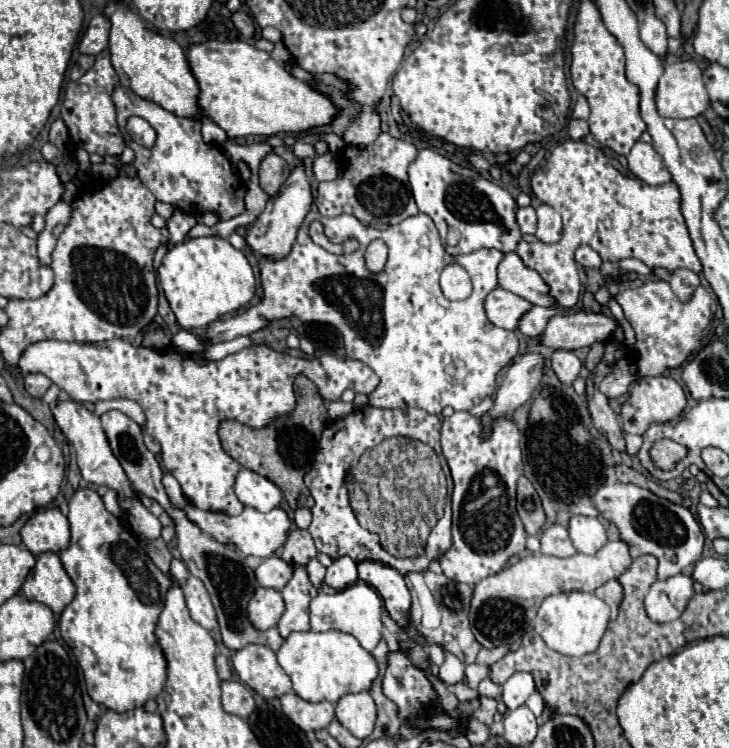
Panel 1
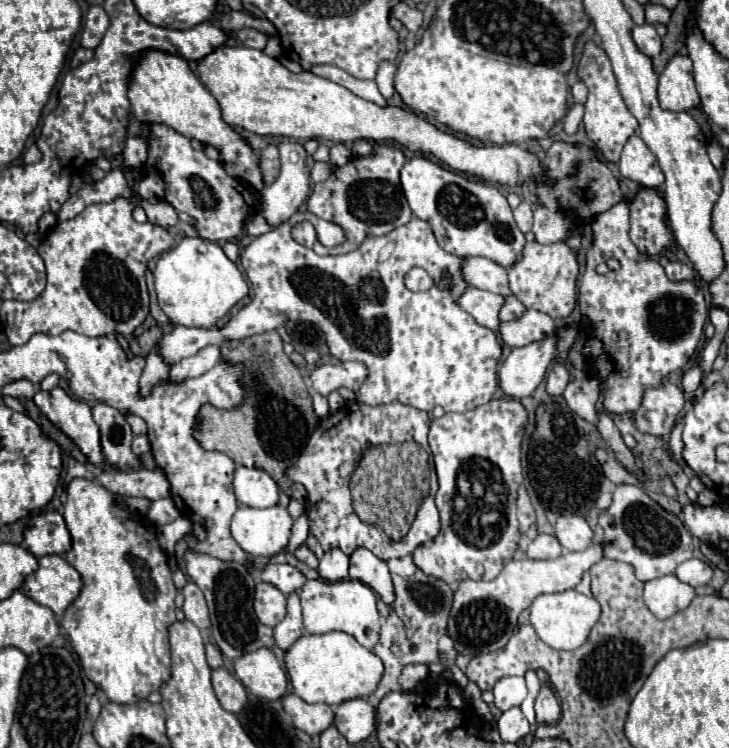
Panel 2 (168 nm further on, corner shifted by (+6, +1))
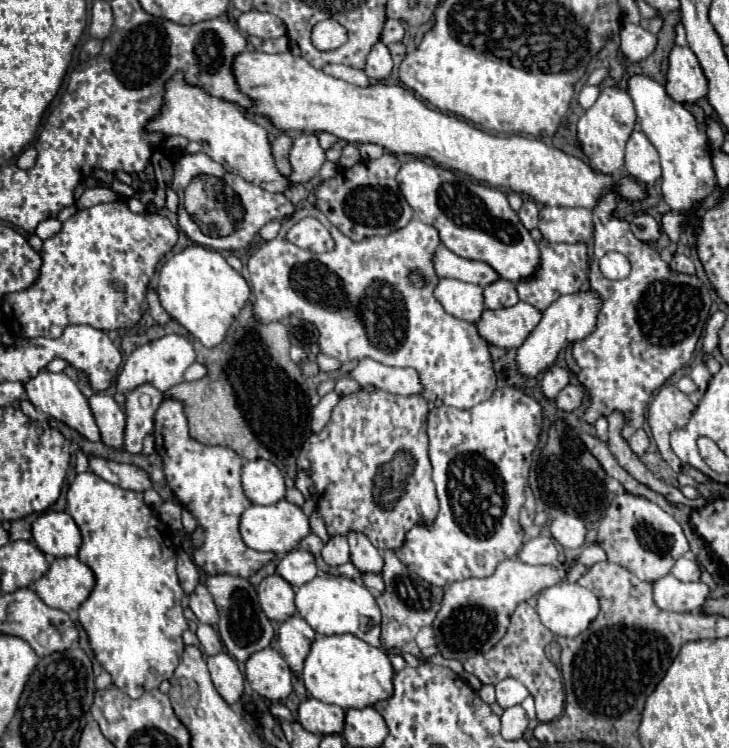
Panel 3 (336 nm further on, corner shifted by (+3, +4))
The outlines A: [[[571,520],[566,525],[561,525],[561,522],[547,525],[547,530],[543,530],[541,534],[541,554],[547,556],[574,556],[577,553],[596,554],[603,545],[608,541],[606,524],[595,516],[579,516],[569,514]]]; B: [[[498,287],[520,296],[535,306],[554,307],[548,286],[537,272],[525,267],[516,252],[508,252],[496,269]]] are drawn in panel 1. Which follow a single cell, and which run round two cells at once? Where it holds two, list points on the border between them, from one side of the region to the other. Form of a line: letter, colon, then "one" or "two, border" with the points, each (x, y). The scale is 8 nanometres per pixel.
A: two, border (566, 525), (568, 538), (578, 552)
B: one

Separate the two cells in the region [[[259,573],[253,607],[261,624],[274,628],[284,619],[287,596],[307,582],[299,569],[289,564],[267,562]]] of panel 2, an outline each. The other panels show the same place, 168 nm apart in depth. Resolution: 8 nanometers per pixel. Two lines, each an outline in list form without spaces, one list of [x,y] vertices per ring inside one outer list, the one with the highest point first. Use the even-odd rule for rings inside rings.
[[[267,562],[264,567],[258,573],[258,576],[261,576],[258,577],[258,581],[270,583],[286,596],[294,591],[300,591],[307,582],[300,570],[289,564]]]
[[[257,581],[253,607],[261,624],[274,628],[284,619],[287,596],[270,583]]]

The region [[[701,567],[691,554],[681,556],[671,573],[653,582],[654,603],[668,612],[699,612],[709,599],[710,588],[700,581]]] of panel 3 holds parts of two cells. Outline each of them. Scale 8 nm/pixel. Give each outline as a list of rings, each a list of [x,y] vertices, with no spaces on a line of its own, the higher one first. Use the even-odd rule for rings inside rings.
[[[691,554],[681,556],[673,565],[671,570],[672,576],[682,582],[700,581],[701,567],[696,563],[695,557]]]
[[[669,573],[653,582],[653,599],[661,610],[696,613],[709,599],[710,590],[702,581],[682,582]]]

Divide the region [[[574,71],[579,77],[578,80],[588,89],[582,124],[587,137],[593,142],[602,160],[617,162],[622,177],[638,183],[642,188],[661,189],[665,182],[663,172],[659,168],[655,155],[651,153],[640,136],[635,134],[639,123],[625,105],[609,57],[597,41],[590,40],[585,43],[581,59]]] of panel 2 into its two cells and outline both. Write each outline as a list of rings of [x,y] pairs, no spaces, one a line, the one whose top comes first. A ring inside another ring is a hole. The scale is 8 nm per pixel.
[[[590,40],[585,43],[581,59],[574,71],[579,77],[578,80],[583,82],[588,89],[582,119],[587,137],[593,142],[602,160],[619,162],[623,146],[632,135],[636,135],[639,123],[625,105],[609,57],[597,41]]]
[[[637,134],[627,140],[617,163],[622,177],[638,183],[642,188],[661,189],[664,186],[665,177],[655,155]]]

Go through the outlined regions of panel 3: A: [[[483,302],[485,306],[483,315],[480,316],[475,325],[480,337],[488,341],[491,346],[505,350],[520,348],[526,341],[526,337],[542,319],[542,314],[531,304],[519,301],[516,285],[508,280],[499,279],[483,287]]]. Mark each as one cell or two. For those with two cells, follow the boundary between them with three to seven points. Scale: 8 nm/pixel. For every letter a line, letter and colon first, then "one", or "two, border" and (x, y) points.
A: two, border (518, 301), (511, 306), (485, 309)

